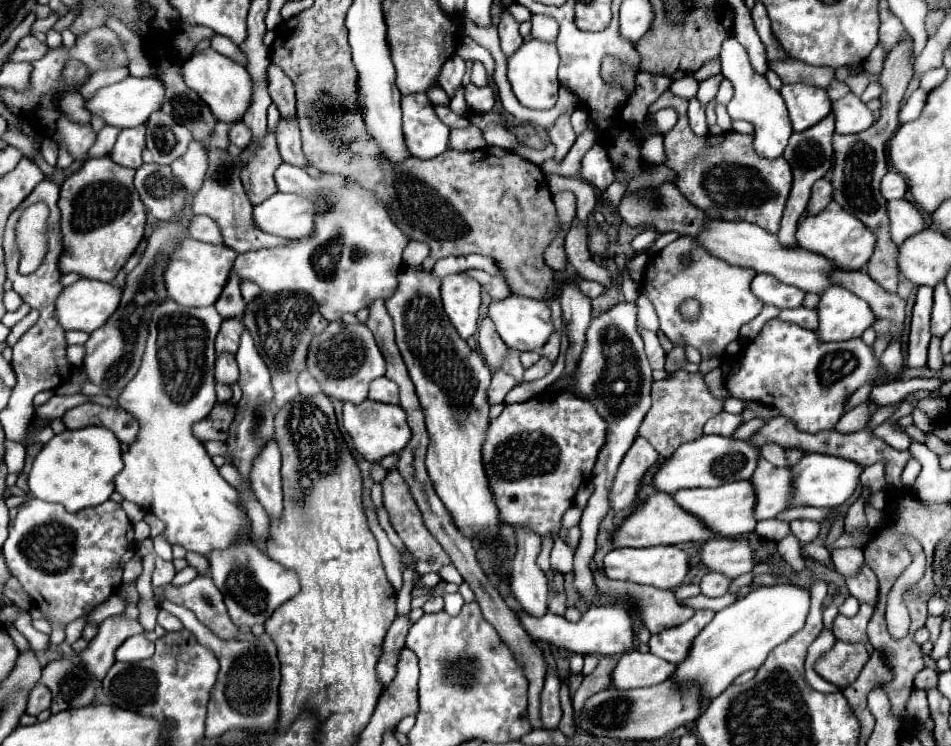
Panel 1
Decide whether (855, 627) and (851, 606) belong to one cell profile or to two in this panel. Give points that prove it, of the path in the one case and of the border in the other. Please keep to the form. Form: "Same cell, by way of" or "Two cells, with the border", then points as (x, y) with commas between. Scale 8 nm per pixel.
Two cells, with the border (839, 614), (844, 615), (848, 618), (855, 617), (855, 615), (857, 615), (857, 613), (859, 612), (860, 604)

